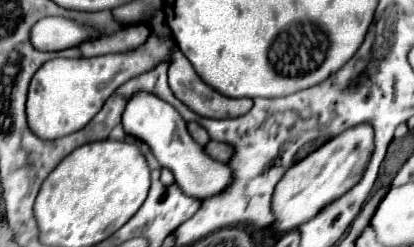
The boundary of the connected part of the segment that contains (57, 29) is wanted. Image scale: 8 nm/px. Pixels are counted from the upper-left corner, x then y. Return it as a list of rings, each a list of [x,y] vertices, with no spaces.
[[[42,18],[30,30],[30,42],[42,52],[66,50],[96,36],[98,32],[66,18]]]

